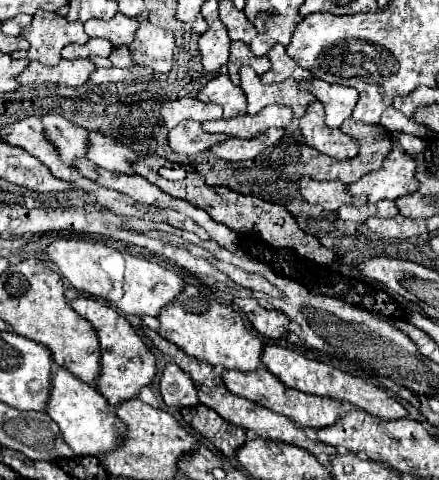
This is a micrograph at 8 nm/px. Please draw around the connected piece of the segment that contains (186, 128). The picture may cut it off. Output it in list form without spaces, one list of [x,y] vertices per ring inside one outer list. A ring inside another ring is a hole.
[[[185,120],[173,130],[169,130],[169,146],[185,156],[195,156],[199,152],[209,150],[213,144],[223,142],[227,136],[223,134],[209,134],[201,128],[195,120]]]

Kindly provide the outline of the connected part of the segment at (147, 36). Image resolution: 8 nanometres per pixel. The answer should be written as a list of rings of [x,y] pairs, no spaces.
[[[139,20],[135,40],[131,42],[131,58],[135,64],[151,66],[155,72],[169,72],[173,66],[175,38],[171,30],[159,28],[149,20]]]

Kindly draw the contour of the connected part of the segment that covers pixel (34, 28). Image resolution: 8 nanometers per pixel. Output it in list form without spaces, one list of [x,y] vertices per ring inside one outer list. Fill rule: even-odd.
[[[47,10],[35,12],[33,22],[21,32],[21,36],[31,44],[27,58],[45,66],[55,66],[61,60],[61,50],[67,44],[85,44],[89,40],[81,22],[67,22],[57,12]]]

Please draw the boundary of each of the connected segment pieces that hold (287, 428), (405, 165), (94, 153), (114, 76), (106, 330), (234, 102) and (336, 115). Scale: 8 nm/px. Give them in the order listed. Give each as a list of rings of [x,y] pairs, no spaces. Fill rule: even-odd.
[[[143,324],[143,332],[151,338],[151,342],[157,346],[157,350],[161,350],[163,354],[173,354],[173,362],[175,362],[183,372],[187,372],[187,374],[191,376],[191,380],[193,380],[193,384],[195,384],[195,390],[197,390],[197,396],[199,396],[199,402],[201,402],[203,406],[207,406],[207,408],[213,408],[223,420],[229,420],[231,424],[237,424],[237,426],[241,426],[241,428],[245,428],[245,430],[253,430],[253,432],[255,432],[257,436],[261,436],[261,438],[271,438],[271,440],[277,440],[277,442],[287,442],[287,444],[305,448],[305,450],[311,452],[313,456],[319,456],[319,454],[325,454],[325,456],[337,454],[337,450],[335,450],[333,446],[327,446],[327,444],[317,442],[317,440],[309,440],[301,428],[297,428],[291,420],[287,420],[287,416],[279,416],[277,412],[271,412],[271,410],[267,410],[267,408],[263,408],[263,406],[259,406],[259,404],[255,404],[255,402],[249,402],[249,400],[239,398],[239,396],[233,396],[233,394],[225,388],[221,376],[215,372],[213,366],[209,366],[209,364],[205,364],[205,362],[197,360],[197,358],[187,356],[179,346],[167,342],[165,338],[161,338],[155,330],[151,330],[151,328],[145,326],[145,324]]]
[[[399,132],[393,134],[393,144],[385,162],[379,170],[367,172],[357,182],[349,184],[353,196],[365,196],[367,202],[375,204],[379,200],[395,200],[419,190],[419,180],[415,178],[415,158],[401,148]]]
[[[87,130],[87,158],[95,164],[99,164],[101,168],[107,168],[111,172],[127,172],[127,174],[135,174],[131,172],[131,168],[127,168],[127,152],[131,152],[131,156],[143,156],[143,154],[135,154],[131,148],[125,148],[121,142],[113,140],[111,136],[97,132],[97,130]]]
[[[97,68],[89,78],[95,84],[103,84],[103,80],[131,80],[131,68]]]
[[[75,298],[69,302],[69,306],[87,322],[97,332],[99,338],[99,348],[101,348],[101,374],[95,382],[97,392],[109,402],[109,406],[117,406],[123,400],[135,398],[139,390],[147,384],[151,384],[157,366],[155,366],[155,356],[153,352],[143,344],[143,340],[137,336],[137,332],[131,328],[131,324],[117,314],[115,308],[109,304],[103,304],[93,298]]]
[[[219,74],[217,78],[213,78],[211,82],[207,82],[199,96],[201,102],[211,102],[211,104],[219,104],[223,108],[223,118],[233,118],[233,116],[241,116],[247,114],[247,100],[245,100],[245,92],[235,86],[227,74]]]
[[[317,78],[309,82],[301,82],[301,88],[309,90],[325,106],[325,124],[331,128],[339,128],[343,120],[351,116],[359,100],[359,94],[355,88],[341,86],[341,84],[329,84]]]

